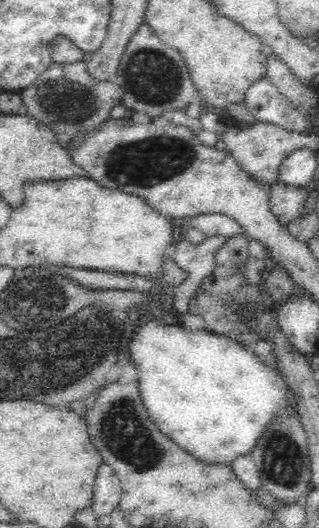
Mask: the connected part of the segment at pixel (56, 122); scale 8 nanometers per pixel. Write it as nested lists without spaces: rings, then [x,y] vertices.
[[[85,58],[74,63],[56,63],[54,60],[40,74],[37,81],[27,89],[19,92],[23,112],[36,118],[41,124],[48,126],[60,135],[61,145],[65,148],[79,134],[92,132],[96,125],[110,119],[110,110],[123,105],[121,90],[111,80],[98,81],[88,74]]]

